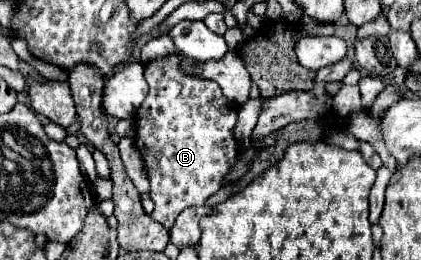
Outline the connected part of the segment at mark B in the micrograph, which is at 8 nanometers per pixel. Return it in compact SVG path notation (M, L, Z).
M175 53L145 63L149 95L141 103L135 117L135 147L143 157L147 177L151 183L149 195L155 203L155 211L151 213L151 217L165 229L171 229L171 225L183 209L191 205L203 205L211 195L215 195L225 185L225 177L229 175L229 171L237 165L239 155L237 139L233 135L239 111L237 103L227 101L227 97L223 97L215 81L203 79L199 75L187 75L181 63L181 57Z

